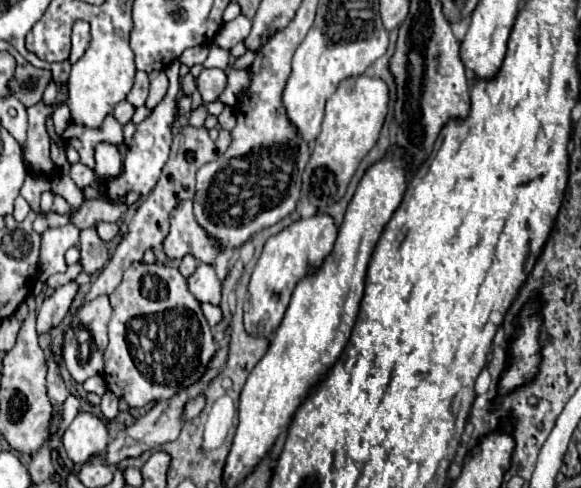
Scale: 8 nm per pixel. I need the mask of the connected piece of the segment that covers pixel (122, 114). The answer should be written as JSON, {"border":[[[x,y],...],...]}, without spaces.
{"border":[[[118,102],[116,106],[114,106],[114,118],[124,126],[126,122],[130,122],[130,118],[132,118],[132,114],[134,114],[134,106],[130,104],[130,102]]]}

